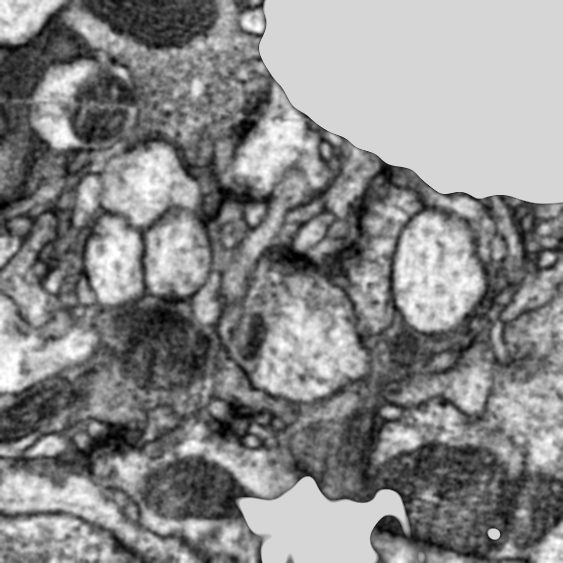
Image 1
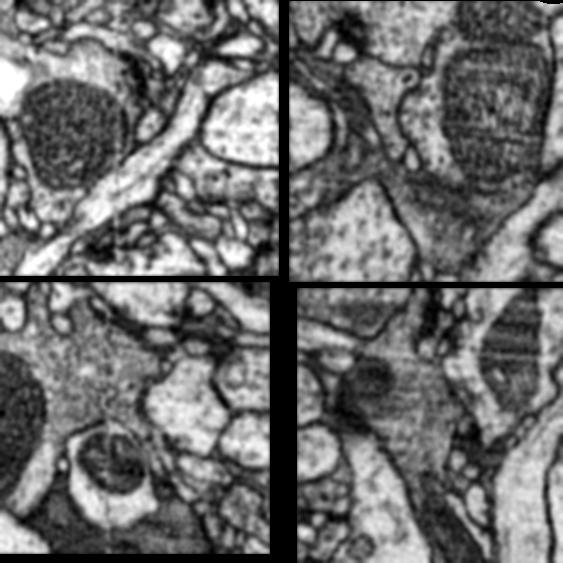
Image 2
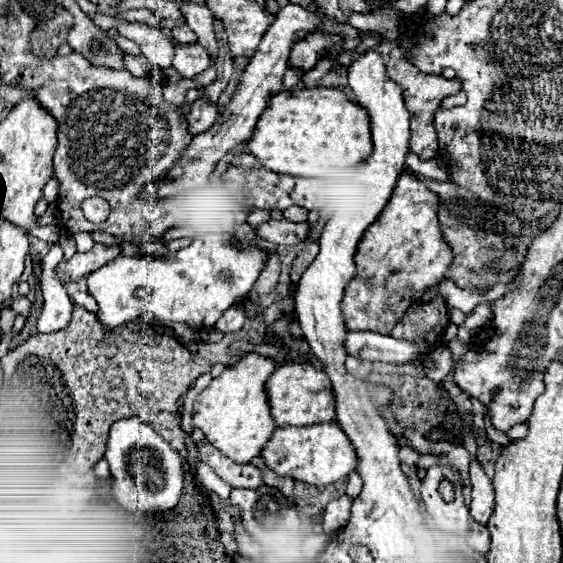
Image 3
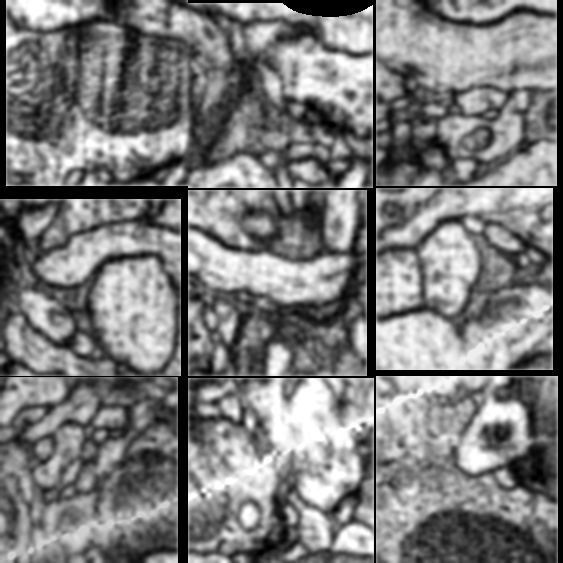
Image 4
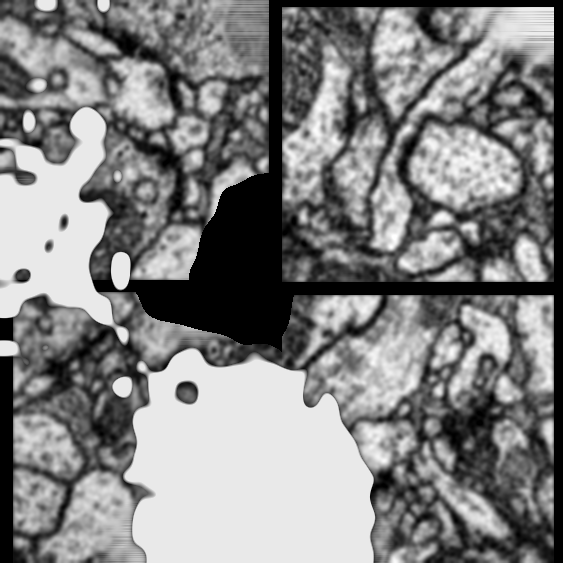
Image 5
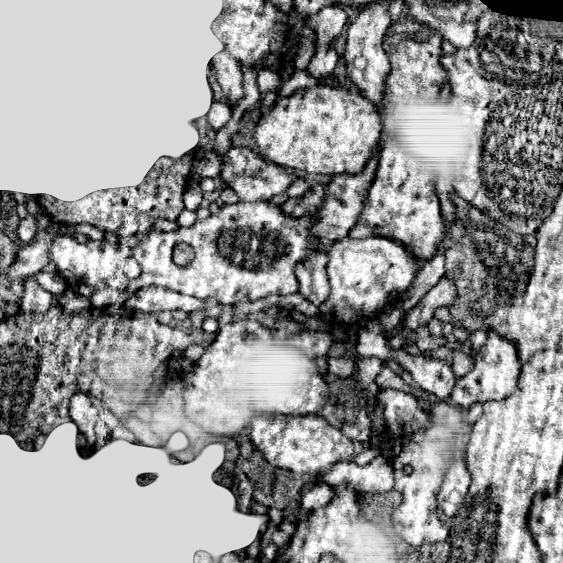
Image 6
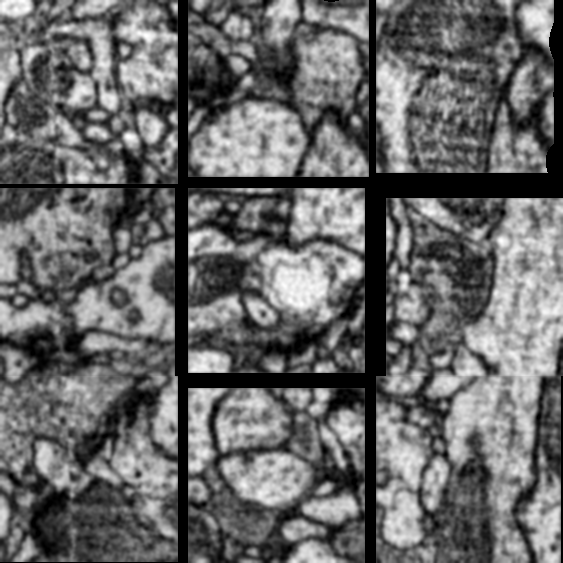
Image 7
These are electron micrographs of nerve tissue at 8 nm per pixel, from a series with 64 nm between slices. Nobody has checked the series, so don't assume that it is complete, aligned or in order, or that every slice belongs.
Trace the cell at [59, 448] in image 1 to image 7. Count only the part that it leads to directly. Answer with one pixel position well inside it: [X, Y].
[436, 477]

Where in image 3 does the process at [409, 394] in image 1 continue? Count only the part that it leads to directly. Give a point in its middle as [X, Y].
[422, 92]

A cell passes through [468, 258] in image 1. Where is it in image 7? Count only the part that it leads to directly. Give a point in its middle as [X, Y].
[257, 143]

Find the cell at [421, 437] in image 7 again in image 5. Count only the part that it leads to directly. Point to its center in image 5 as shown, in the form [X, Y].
[491, 337]

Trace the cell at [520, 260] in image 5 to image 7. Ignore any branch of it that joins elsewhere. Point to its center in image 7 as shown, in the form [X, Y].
[152, 129]

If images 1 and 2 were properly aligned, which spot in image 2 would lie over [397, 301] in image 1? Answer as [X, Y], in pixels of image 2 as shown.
[300, 166]

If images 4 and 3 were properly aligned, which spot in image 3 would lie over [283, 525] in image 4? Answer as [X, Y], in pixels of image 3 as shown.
[78, 238]

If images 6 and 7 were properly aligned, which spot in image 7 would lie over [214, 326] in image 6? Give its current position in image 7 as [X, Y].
[161, 363]

